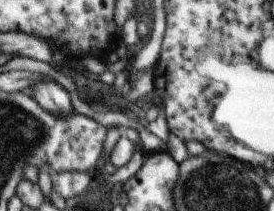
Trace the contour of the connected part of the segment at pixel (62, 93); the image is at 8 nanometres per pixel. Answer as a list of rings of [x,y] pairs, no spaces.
[[[56,80],[42,81],[36,87],[34,97],[44,106],[44,109],[55,113],[58,117],[70,117],[76,113],[68,89],[56,83]]]

